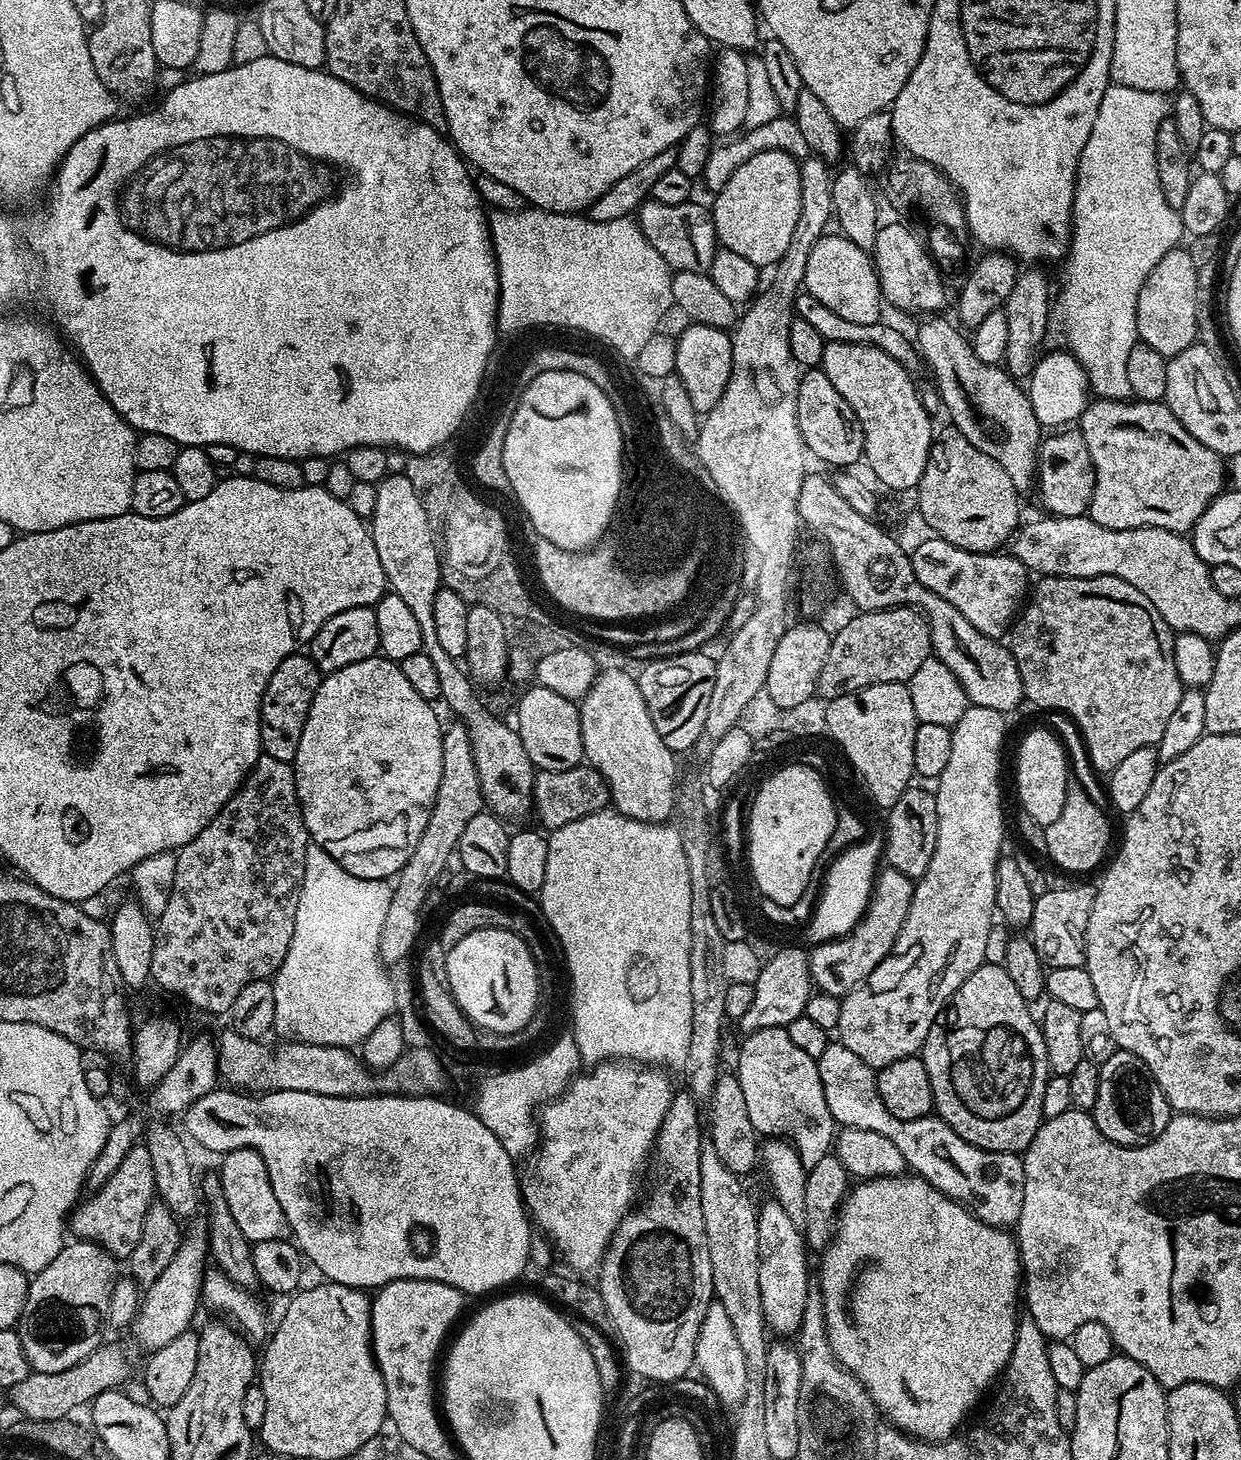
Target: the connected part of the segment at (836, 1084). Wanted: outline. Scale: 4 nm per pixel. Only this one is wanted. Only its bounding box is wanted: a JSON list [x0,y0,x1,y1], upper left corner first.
[817,1042,1024,1230]

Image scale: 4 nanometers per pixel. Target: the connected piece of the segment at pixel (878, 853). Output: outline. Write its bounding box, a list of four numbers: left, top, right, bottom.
[806,836,882,945]

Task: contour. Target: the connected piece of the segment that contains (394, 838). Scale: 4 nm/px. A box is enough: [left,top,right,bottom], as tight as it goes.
[294,654,444,880]

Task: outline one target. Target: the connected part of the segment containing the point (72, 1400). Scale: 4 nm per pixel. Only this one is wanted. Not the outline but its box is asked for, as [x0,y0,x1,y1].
[10,1344,130,1421]

